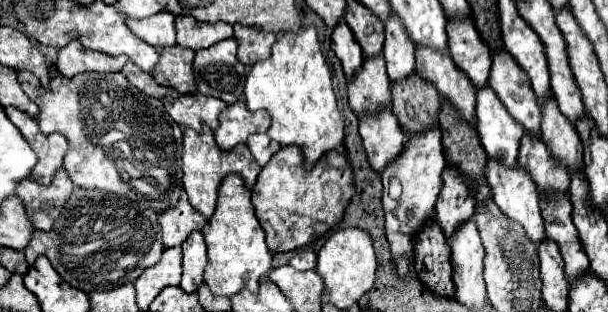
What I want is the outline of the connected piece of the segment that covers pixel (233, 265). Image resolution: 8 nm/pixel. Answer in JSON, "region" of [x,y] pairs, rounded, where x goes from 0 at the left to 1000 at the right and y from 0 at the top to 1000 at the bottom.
{"region":[[[391,558],[368,564],[362,583],[355,679],[342,699],[332,750],[342,788],[336,904],[345,917],[345,929],[362,949],[385,949],[401,923],[424,936],[428,885],[447,859],[447,808],[434,776],[434,737],[418,686],[411,609],[401,596],[401,577]]]}

